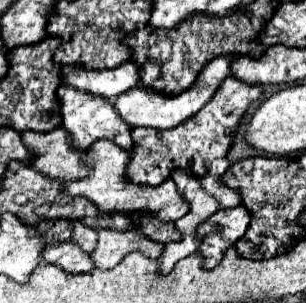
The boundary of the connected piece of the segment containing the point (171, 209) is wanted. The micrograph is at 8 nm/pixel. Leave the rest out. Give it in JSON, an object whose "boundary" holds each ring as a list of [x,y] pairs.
{"boundary":[[[101,139],[95,141],[93,147],[89,149],[89,153],[85,155],[85,161],[89,161],[93,167],[89,171],[87,177],[77,179],[67,183],[67,193],[69,195],[83,195],[89,201],[93,201],[101,211],[105,213],[115,213],[115,211],[151,211],[153,215],[159,215],[161,221],[177,221],[179,217],[183,217],[189,211],[189,203],[185,203],[183,195],[177,191],[177,185],[173,183],[173,179],[169,177],[167,181],[163,181],[159,187],[151,187],[151,185],[135,185],[125,177],[127,171],[127,163],[129,163],[129,151],[123,151],[121,147]]]}

